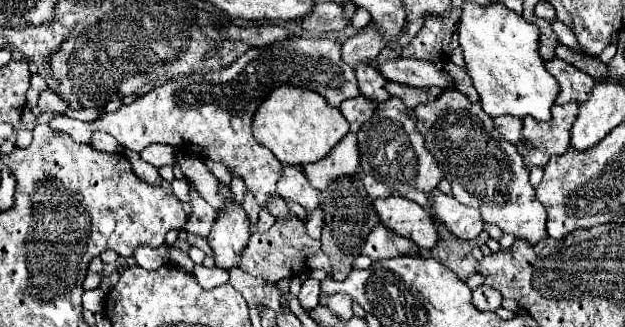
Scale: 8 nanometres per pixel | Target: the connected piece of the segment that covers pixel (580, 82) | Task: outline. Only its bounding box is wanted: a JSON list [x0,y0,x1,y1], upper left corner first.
[545,57,595,105]

